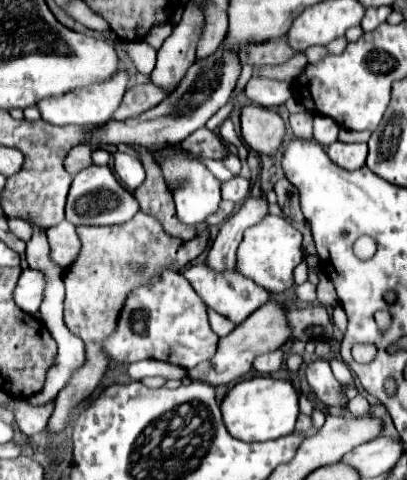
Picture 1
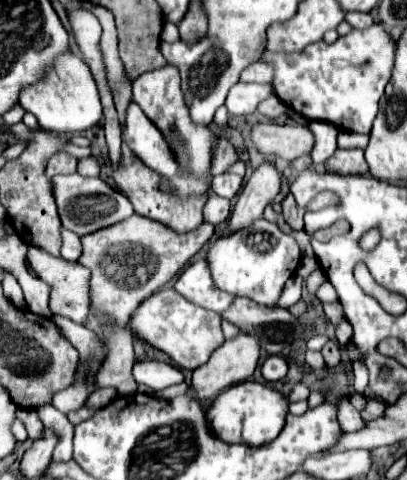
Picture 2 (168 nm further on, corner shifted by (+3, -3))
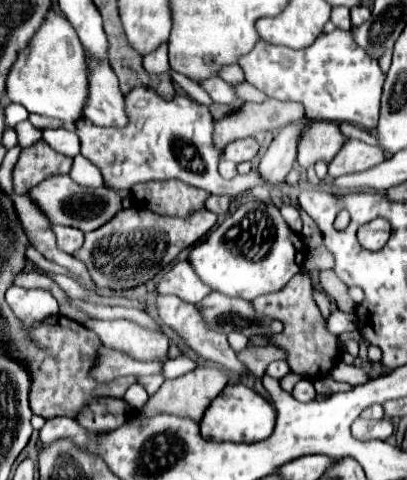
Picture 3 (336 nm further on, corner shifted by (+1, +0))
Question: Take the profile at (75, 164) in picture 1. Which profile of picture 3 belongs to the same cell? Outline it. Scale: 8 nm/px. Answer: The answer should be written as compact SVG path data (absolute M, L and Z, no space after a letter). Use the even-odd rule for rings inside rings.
M38 141L20 153L20 159L14 167L14 191L30 191L50 175L70 173L70 167L70 157L50 149L46 141Z

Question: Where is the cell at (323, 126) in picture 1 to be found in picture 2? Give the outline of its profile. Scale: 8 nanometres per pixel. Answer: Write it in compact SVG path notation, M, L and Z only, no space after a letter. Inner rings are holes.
M310 122L308 126L316 138L316 146L312 150L312 160L314 160L314 164L324 164L338 148L336 146L338 128L328 122Z

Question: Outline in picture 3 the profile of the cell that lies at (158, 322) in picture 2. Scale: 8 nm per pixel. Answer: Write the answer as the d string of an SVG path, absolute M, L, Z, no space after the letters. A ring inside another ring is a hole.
M158 295L156 299L156 311L158 311L158 317L164 325L168 325L174 333L178 333L184 341L184 345L188 349L192 349L198 357L202 359L208 359L208 361L214 361L218 365L222 365L224 369L228 371L234 371L234 373L242 373L244 365L238 361L236 353L232 351L232 347L228 345L228 339L226 339L226 333L222 331L212 331L208 321L202 317L200 309L192 303L186 303L182 299L176 299L174 295Z

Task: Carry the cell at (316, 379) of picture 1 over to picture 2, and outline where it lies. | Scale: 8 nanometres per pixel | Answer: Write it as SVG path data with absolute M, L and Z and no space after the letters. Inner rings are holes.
M340 400L338 420L344 432L356 432L364 428L364 420L360 418L360 412L350 404L350 400Z

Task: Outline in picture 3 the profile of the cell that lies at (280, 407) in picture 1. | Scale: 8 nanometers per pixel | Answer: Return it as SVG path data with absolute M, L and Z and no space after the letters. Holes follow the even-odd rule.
M236 383L236 385L226 385L222 389L222 393L210 403L210 407L206 409L202 421L200 421L200 433L206 439L214 439L214 441L264 441L266 437L270 437L270 433L274 431L276 425L276 409L272 407L272 403L260 395L258 391Z

